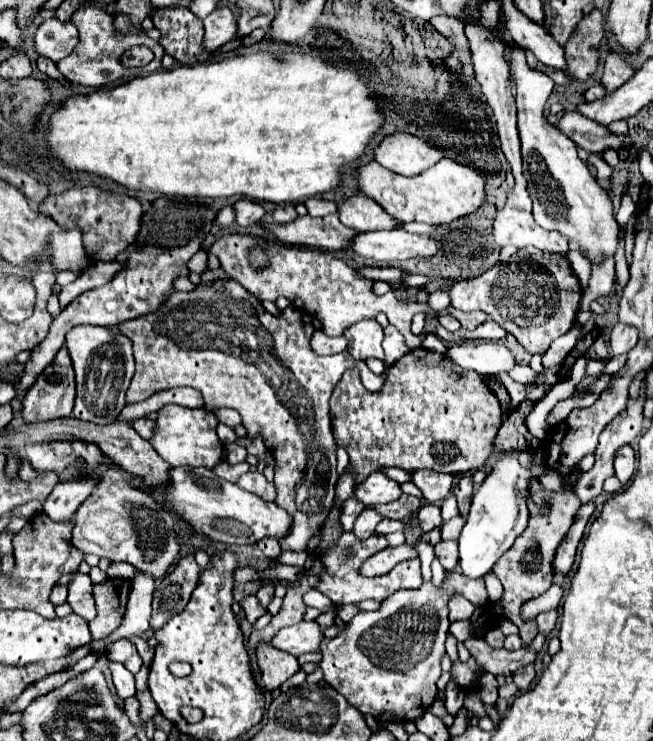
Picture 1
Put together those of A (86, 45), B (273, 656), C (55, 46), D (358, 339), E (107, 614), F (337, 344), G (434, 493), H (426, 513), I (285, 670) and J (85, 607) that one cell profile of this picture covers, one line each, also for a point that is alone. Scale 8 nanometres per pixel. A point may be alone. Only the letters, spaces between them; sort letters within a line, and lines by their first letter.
A
B I
C
D
E
F
G
H
J

